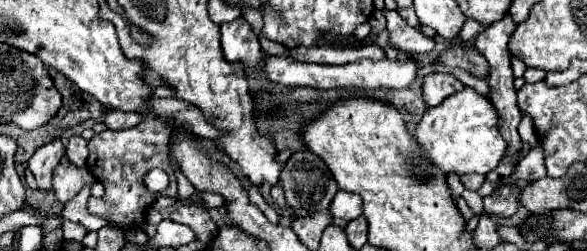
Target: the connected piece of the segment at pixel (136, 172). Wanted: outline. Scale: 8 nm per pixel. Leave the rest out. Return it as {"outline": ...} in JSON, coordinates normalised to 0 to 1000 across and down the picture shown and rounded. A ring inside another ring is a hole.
{"outline":[[[249,462],[249,478],[239,486],[239,502],[228,502],[218,518],[201,518],[201,526],[177,518],[177,526],[164,534],[150,566],[153,622],[150,622],[147,669],[181,749],[181,765],[174,789],[150,797],[150,845],[174,861],[174,869],[184,869],[194,892],[228,908],[228,900],[239,900],[245,884],[249,829],[256,829],[266,789],[273,789],[273,781],[296,789],[300,781],[300,701],[296,701],[296,677],[286,645],[290,534],[293,534],[293,502],[279,494],[276,478],[269,478],[262,462]],[[259,669],[276,669],[290,701],[290,733],[283,757],[256,765],[249,749],[245,701]]]}

